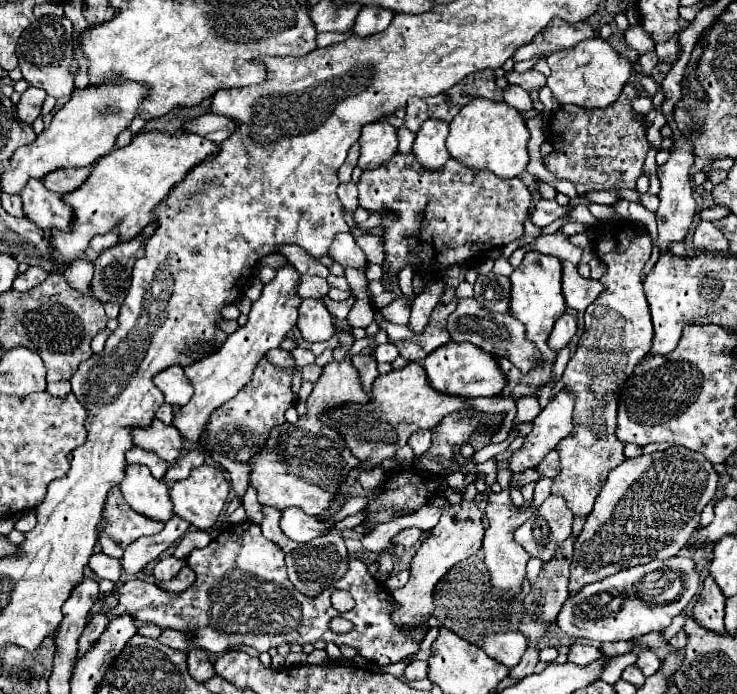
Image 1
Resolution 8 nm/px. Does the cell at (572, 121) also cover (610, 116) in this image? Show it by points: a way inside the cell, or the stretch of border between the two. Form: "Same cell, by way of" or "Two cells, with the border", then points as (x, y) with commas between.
Same cell, by way of (585, 116)

